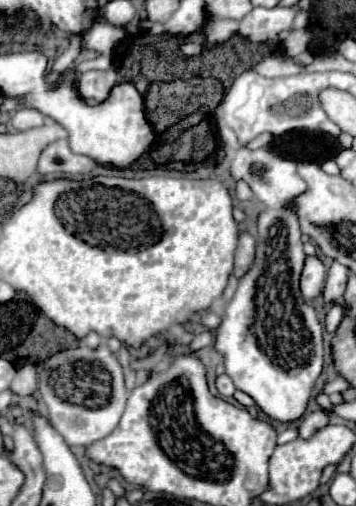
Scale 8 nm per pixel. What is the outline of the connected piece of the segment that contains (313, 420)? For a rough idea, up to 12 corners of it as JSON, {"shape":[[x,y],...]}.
{"shape":[[318,410],[302,416],[298,432],[302,438],[328,424],[328,414]]}

